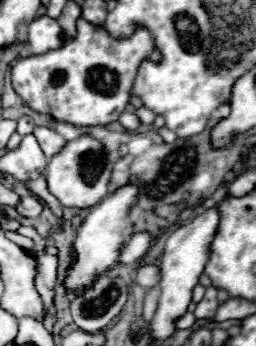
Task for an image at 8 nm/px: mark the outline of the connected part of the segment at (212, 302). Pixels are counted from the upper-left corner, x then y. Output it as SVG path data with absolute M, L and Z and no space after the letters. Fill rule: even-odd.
M212 286L212 288L206 288L206 294L204 294L204 300L196 306L194 310L194 316L196 318L214 318L214 312L218 308L218 302L216 302L216 294L218 290Z

